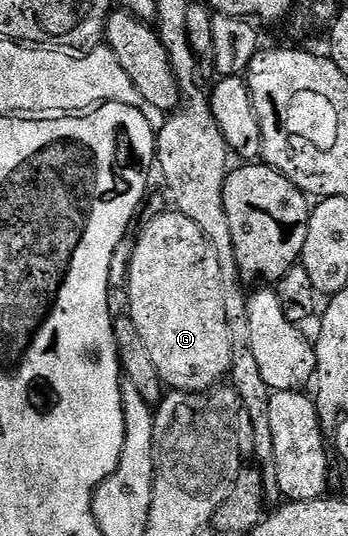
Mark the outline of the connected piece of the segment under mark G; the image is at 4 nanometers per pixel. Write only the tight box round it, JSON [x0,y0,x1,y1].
[127,209,231,391]

